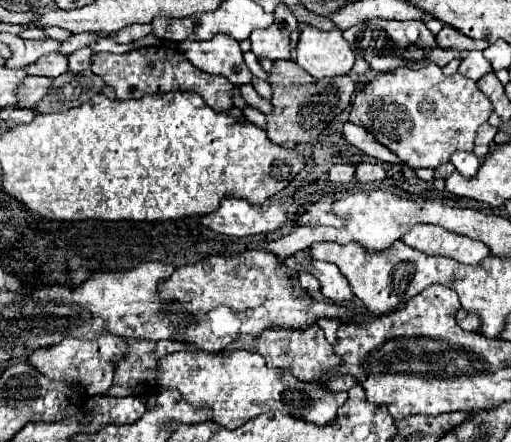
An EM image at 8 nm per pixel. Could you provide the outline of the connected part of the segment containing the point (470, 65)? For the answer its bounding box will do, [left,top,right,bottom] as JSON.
[458,51,492,81]

